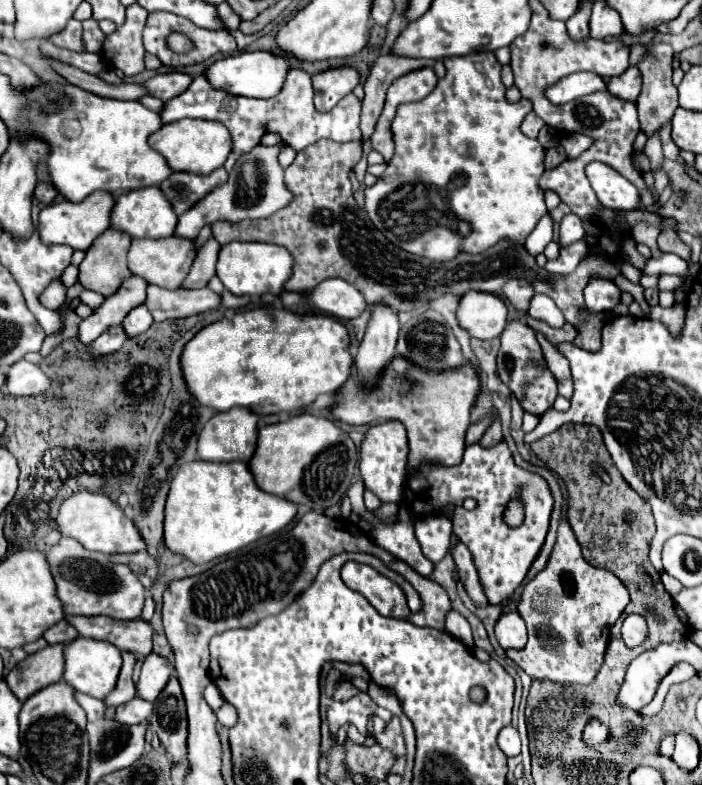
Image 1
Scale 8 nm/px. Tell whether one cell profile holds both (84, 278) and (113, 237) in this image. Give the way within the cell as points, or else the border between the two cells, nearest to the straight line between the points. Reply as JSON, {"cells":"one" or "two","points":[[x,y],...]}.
{"cells":"one","points":[[104,260]]}

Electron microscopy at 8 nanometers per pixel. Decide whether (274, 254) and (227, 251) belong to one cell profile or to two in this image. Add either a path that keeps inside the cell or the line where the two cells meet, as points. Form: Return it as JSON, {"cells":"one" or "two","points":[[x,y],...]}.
{"cells":"one","points":[[250,269]]}

